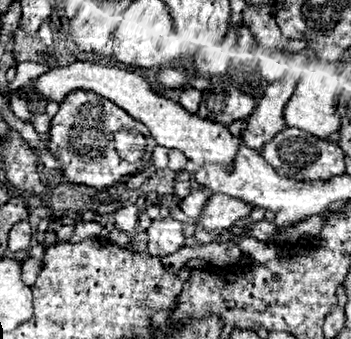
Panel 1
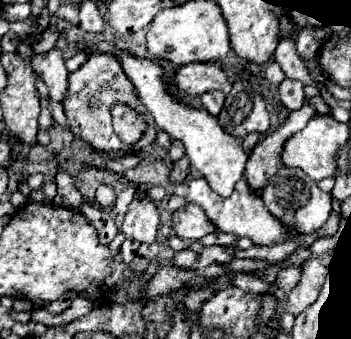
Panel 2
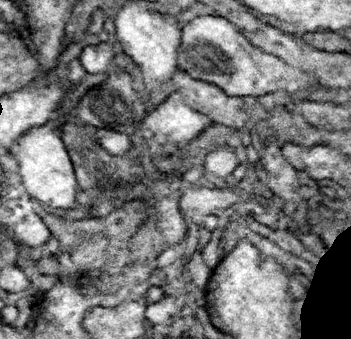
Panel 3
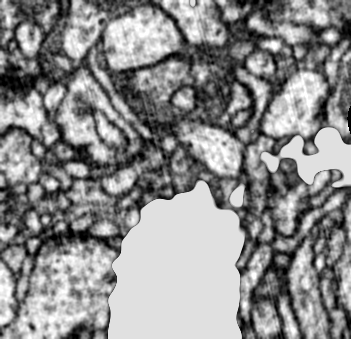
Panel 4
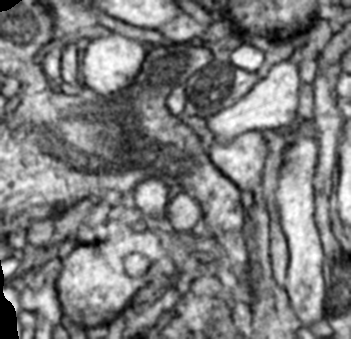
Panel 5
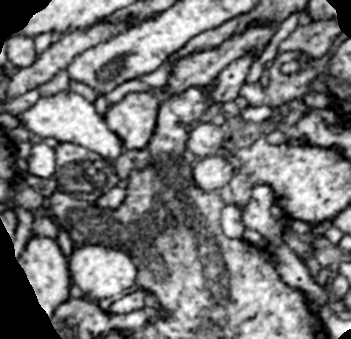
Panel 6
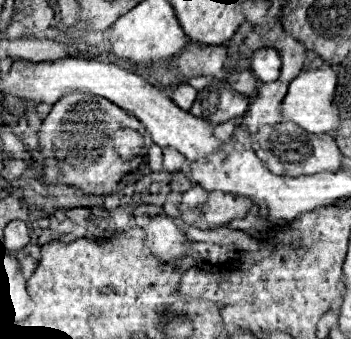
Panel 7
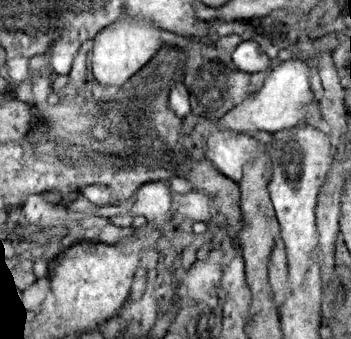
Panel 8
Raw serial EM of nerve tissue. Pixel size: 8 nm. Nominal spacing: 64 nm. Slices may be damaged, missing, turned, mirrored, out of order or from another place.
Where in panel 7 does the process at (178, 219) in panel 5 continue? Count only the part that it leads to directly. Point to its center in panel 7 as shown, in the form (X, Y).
(223, 207)

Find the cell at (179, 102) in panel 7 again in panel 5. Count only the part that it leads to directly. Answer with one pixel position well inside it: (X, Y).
(176, 101)

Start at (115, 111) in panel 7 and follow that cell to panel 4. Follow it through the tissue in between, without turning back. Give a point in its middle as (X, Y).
(76, 117)

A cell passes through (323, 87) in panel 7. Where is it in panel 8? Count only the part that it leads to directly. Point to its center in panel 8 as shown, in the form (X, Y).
(285, 99)

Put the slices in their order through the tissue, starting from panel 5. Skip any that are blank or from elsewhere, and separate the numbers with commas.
5, 6, 8, 3, 4, 2, 1, 7

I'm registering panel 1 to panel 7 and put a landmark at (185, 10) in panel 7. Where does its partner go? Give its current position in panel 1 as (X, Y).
(179, 8)

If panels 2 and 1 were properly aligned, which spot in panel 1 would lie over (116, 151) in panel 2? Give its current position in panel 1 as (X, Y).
(122, 173)

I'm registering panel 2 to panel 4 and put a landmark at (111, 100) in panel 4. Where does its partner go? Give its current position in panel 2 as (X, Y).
(133, 87)

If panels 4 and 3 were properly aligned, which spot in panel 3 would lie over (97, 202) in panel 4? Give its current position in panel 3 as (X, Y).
(184, 254)

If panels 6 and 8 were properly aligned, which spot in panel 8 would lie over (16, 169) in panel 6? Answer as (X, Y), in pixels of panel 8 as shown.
(255, 31)

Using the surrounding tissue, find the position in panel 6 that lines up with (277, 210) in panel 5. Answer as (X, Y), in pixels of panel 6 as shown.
(165, 57)

